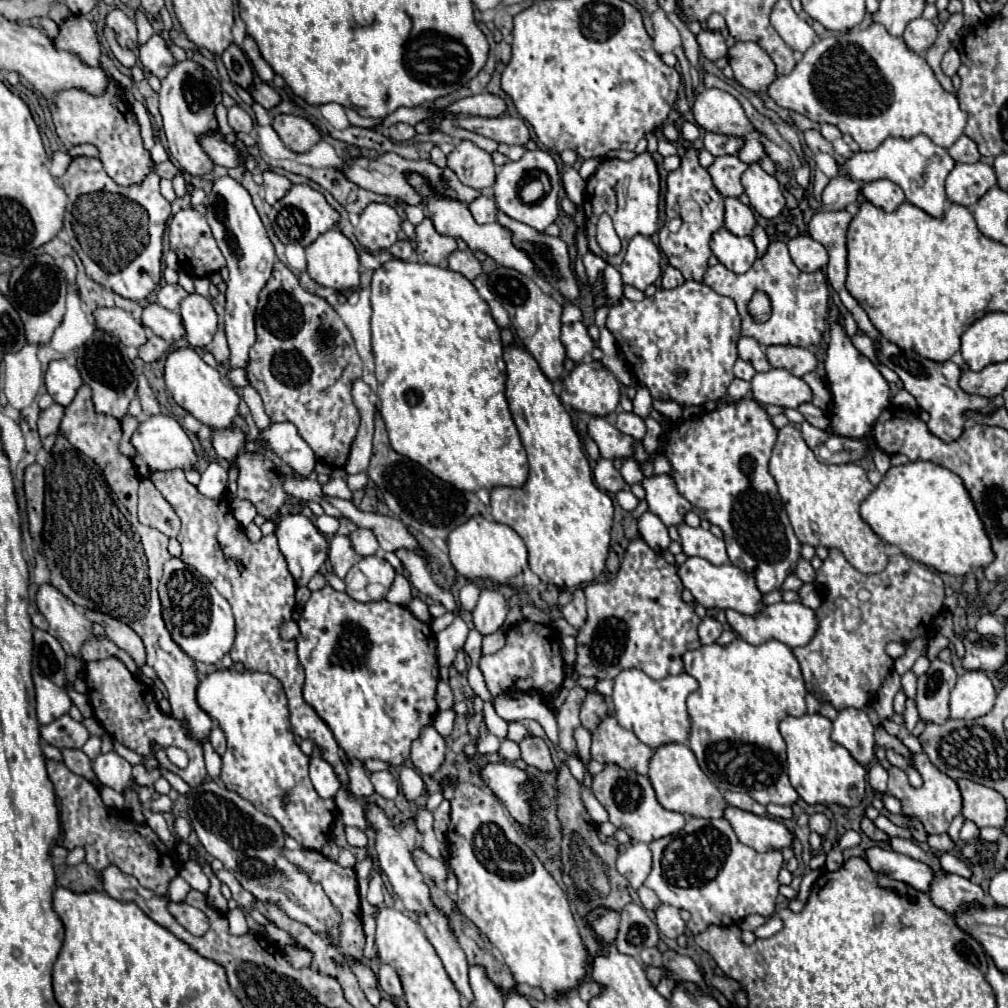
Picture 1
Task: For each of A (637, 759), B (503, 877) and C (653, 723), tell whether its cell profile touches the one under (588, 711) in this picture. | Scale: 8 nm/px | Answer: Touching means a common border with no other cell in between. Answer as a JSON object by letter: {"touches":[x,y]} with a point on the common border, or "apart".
{"A":{"touches":[601,722]},"B":"apart","C":{"touches":[611,706]}}

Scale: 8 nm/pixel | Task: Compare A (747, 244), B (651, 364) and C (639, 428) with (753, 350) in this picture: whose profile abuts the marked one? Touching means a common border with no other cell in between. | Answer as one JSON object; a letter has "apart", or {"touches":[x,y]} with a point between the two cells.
{"A":"apart","B":{"touches":[736,346]},"C":"apart"}

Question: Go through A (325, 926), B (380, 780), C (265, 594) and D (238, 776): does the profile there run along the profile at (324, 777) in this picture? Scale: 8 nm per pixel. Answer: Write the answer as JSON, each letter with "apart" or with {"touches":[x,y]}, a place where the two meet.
{"A":"apart","B":"apart","C":{"touches":[333,767]},"D":{"touches":[313,784]}}

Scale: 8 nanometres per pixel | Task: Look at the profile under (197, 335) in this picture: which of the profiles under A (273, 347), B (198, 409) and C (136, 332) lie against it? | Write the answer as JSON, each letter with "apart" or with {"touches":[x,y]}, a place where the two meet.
{"A":"apart","B":{"touches":[191,346]},"C":"apart"}

